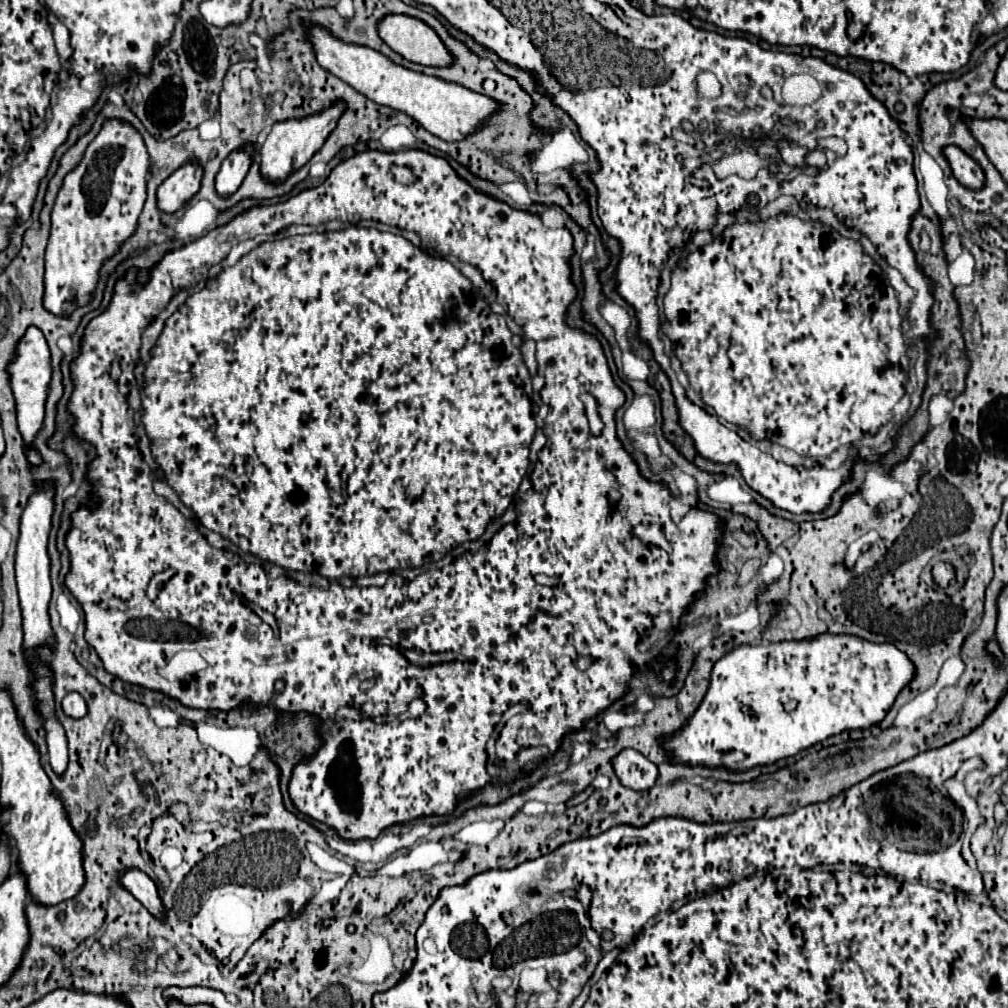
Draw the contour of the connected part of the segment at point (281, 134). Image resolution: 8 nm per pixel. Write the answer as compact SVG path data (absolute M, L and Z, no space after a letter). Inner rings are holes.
M337 102L331 108L327 108L325 112L319 112L315 116L307 116L301 120L285 120L285 122L277 122L267 140L263 142L263 146L259 148L259 172L265 180L269 182L283 182L291 172L299 170L307 160L311 160L311 156L323 146L325 138L329 136L329 132L335 128L339 116L343 114L345 104Z

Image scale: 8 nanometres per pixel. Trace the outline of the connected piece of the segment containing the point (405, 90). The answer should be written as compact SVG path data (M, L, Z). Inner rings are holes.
M311 26L311 42L315 46L317 62L325 70L333 72L379 106L389 106L393 110L409 114L427 132L439 136L441 140L453 142L465 138L467 134L481 128L483 120L497 108L497 102L489 96L477 94L473 90L467 90L465 86L445 82L435 76L425 76L421 72L403 68L391 62L387 56L379 54L377 50L357 44L345 44L319 26Z

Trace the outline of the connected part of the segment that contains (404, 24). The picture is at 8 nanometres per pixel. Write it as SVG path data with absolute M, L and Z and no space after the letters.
M389 14L379 22L379 36L405 60L425 66L447 66L453 62L439 36L417 18Z

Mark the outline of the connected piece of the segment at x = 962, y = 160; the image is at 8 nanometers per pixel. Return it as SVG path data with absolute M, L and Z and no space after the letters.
M947 146L947 148L943 150L943 154L945 154L945 158L949 160L955 178L957 178L965 188L981 190L981 188L985 186L985 172L983 172L983 168L981 168L971 156L967 156L961 148L957 148L957 146Z

